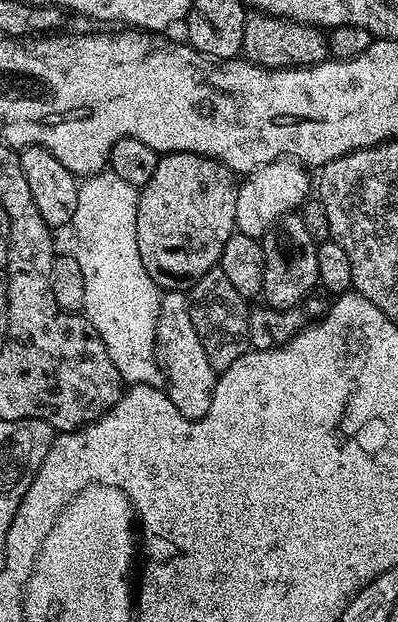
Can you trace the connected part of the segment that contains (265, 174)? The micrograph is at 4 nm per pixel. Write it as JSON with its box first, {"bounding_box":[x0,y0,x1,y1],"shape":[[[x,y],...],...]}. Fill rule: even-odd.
{"bounding_box":[234,159,312,240],"shape":[[[280,159],[277,163],[269,163],[259,167],[257,171],[251,171],[241,180],[238,196],[236,197],[236,221],[234,222],[237,234],[247,235],[256,240],[261,240],[269,227],[273,227],[279,219],[297,212],[298,206],[306,199],[306,194],[311,194],[312,179],[309,179],[307,168],[303,164],[295,163],[289,159]]]}

